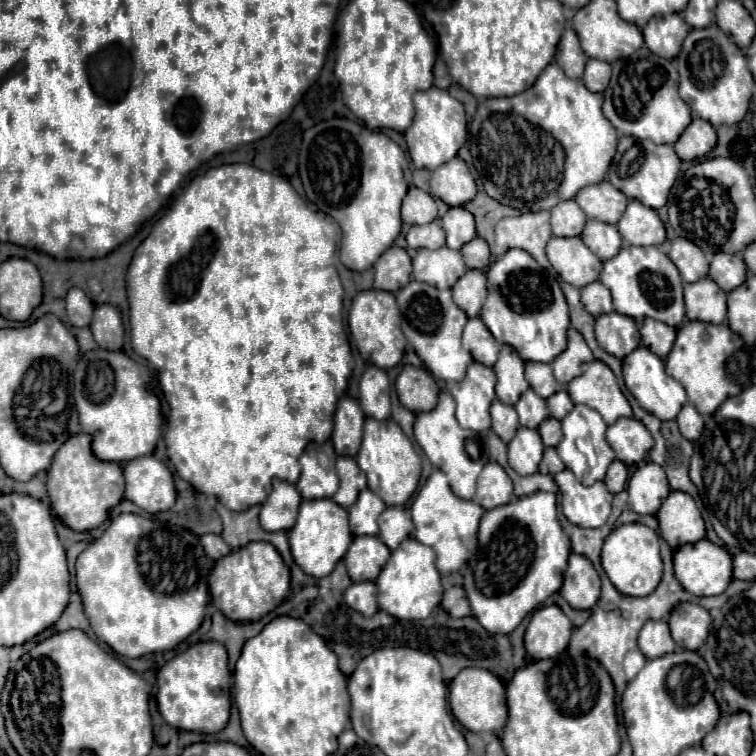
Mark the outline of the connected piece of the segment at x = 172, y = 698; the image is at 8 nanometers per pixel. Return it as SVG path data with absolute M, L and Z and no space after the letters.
M197 642L157 672L157 704L167 724L177 730L215 734L231 716L231 672L227 650L219 642Z

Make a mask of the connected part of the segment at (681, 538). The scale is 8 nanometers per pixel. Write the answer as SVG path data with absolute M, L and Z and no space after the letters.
M671 492L657 512L661 536L667 540L671 550L683 544L695 544L705 538L705 522L695 500L685 492Z

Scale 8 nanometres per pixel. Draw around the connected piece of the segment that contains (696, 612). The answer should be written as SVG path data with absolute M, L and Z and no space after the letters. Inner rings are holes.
M683 602L679 604L669 618L669 628L673 640L685 650L699 650L711 628L709 612L699 604Z

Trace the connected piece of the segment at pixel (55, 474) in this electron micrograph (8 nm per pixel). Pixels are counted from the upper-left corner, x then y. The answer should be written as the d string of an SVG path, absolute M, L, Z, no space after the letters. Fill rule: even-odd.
M71 436L55 454L51 468L47 470L47 492L53 512L65 526L75 532L99 528L113 506L123 500L123 474L115 462L99 462L91 452L91 436Z

